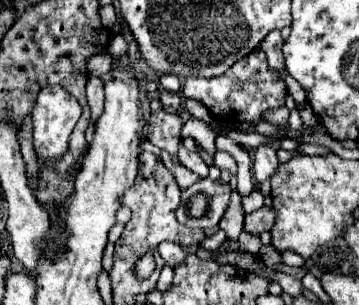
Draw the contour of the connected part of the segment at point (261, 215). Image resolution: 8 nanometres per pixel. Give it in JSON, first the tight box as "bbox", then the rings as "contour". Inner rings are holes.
{"bbox":[244,206,276,234],"contour":[[[262,206],[260,210],[246,216],[244,228],[252,234],[260,234],[264,230],[272,230],[274,222],[276,222],[276,210],[272,206]]]}

